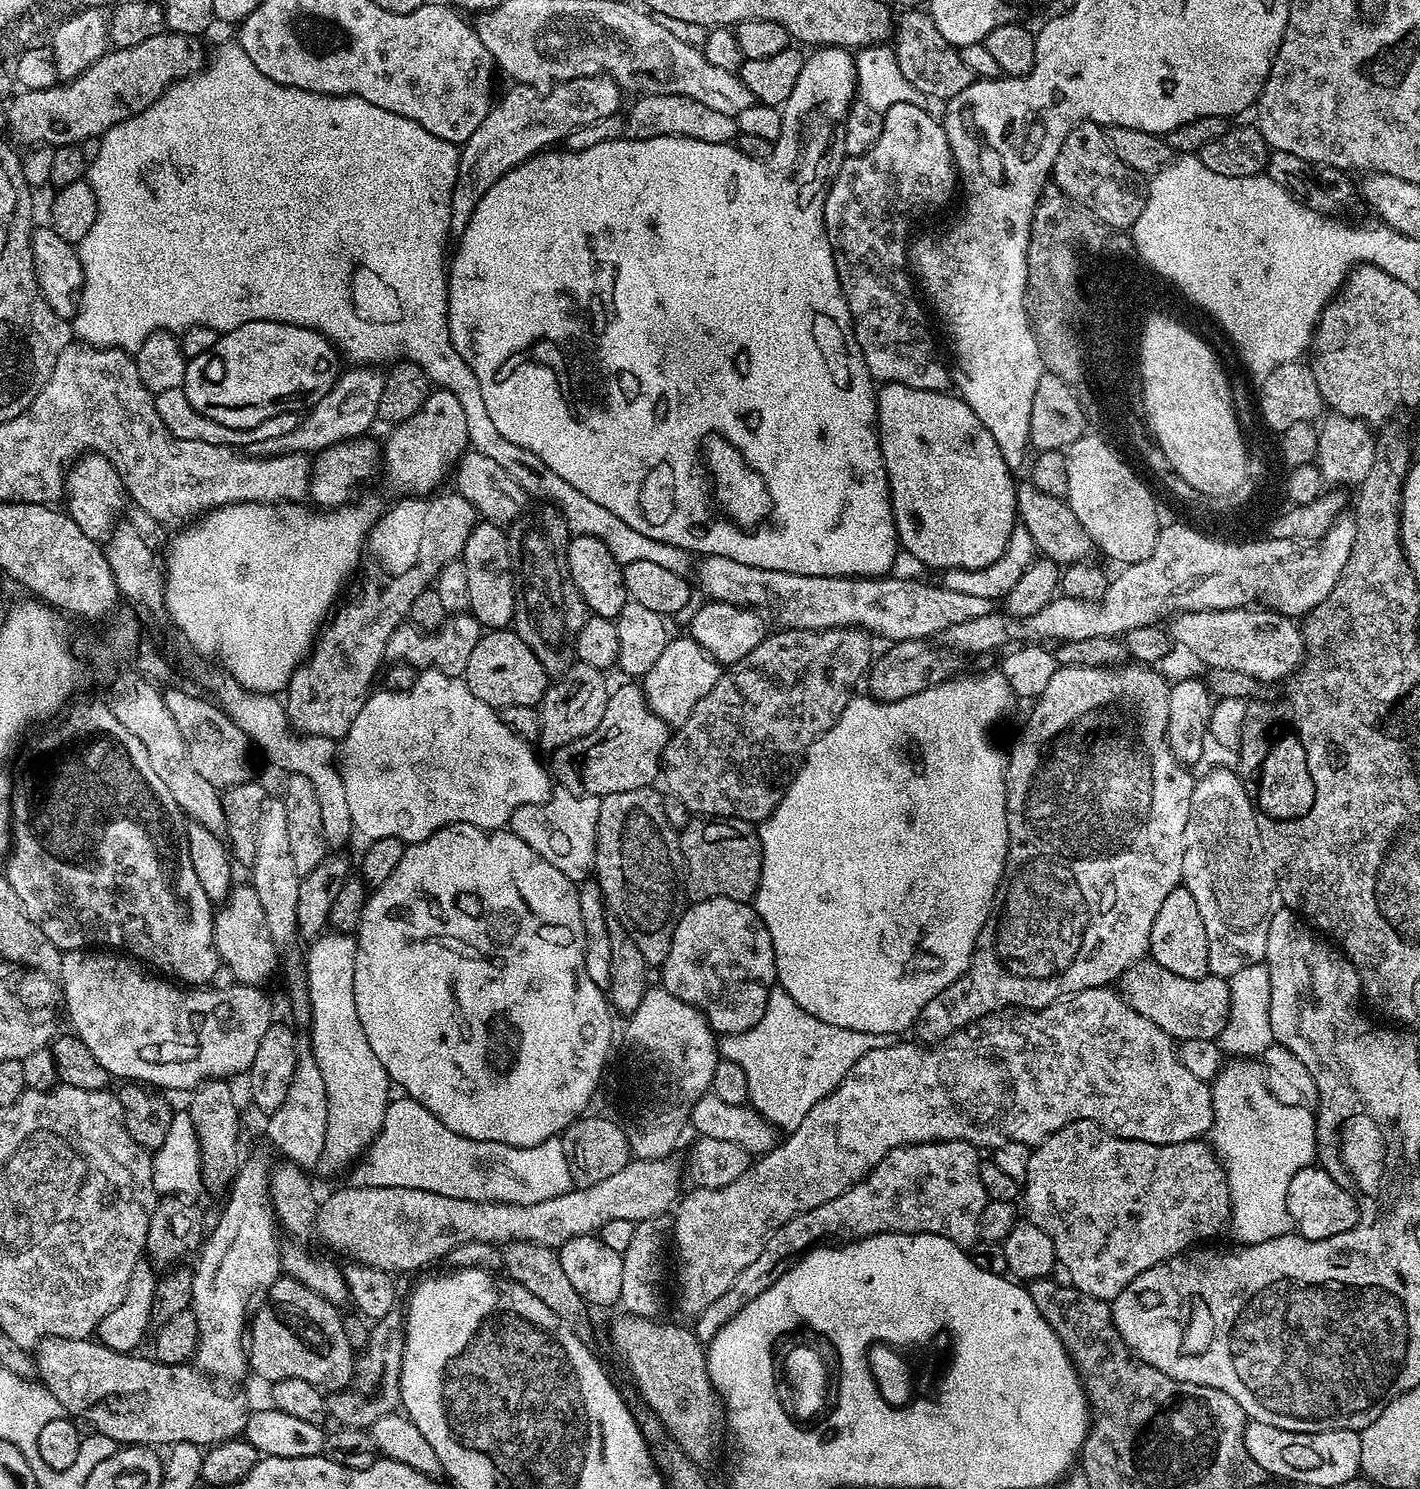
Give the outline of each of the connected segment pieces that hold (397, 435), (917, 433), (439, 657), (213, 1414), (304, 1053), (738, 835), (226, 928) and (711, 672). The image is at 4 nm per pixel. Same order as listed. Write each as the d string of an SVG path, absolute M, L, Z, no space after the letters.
M443 390L433 391L418 414L414 414L402 424L395 425L391 431L388 441L383 441L382 444L382 464L385 469L388 467L388 480L400 494L435 493L447 476L449 479L457 460L470 448L466 434L466 414L462 411L462 405L458 403L458 398L454 398L454 394Z
M884 382L879 385L876 394L876 430L880 433L880 449L882 450L882 462L886 466L888 475L888 489L892 499L892 513L896 523L896 539L899 547L904 548L920 564L928 568L965 568L976 570L985 568L990 562L996 562L1006 550L1010 542L1010 534L1016 529L1018 517L1016 515L1016 490L1017 481L1012 481L1013 473L1008 467L1006 458L1002 458L1002 450L998 450L998 442L994 442L994 434L978 422L978 414L970 410L970 406L959 395L951 391L931 392L930 390L918 390L914 386Z
M452 614L435 630L421 630L411 622L399 624L390 634L384 650L388 662L411 664L417 670L432 670L447 676L463 677L466 661L474 646L478 646L482 635L482 625L471 614Z
M47 1336L34 1348L39 1379L50 1390L50 1394L58 1398L61 1409L81 1421L84 1419L93 1433L106 1435L116 1440L120 1446L171 1446L180 1442L211 1446L220 1444L223 1440L237 1439L243 1433L248 1425L250 1407L248 1408L242 1393L227 1392L224 1389L227 1387L221 1386L191 1363L161 1364L155 1358L147 1360L138 1355L132 1352L115 1352L92 1338L75 1340Z
M304 1038L297 1039L294 1074L290 1078L282 1106L278 1106L278 1110L267 1117L266 1134L274 1145L280 1146L283 1157L303 1168L313 1167L319 1163L325 1148L327 1108L326 1083L323 1082L322 1070L312 1052L311 1043Z
M692 818L686 827L679 829L678 835L684 855L684 891L689 901L721 896L748 902L755 897L762 874L762 846L755 823L727 818L705 822Z
M240 886L233 887L232 891L229 892L224 901L219 905L219 907L215 909L214 915L212 917L212 925L214 926L214 942L216 943L216 953L220 956L221 965L223 965L225 969L229 968L229 970L232 971L231 979L235 981L235 983L254 984L260 986L265 983L263 980L266 979L267 976L275 970L275 968L277 971L278 956L276 960L276 952L278 952L278 946L270 938L270 926L266 926L266 914L262 910L262 902L258 902L258 894L252 889L251 886L244 886L244 888L240 888Z
M688 634L669 639L666 650L662 650L658 662L650 666L650 670L642 677L644 697L660 718L669 726L679 726L694 714L694 706L714 690L714 682L718 682L722 671L722 665L714 657L692 640Z

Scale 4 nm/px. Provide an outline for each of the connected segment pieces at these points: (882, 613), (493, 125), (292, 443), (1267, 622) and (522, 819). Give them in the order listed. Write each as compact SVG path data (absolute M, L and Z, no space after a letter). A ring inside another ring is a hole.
M705 556L699 562L701 564L696 568L695 583L698 588L700 583L709 601L744 605L768 616L777 616L780 628L862 628L873 637L885 636L888 642L928 640L942 634L952 624L970 622L994 611L993 601L978 598L974 594L962 594L939 583L790 574L782 570L746 566L742 562L734 562L734 558L721 556Z
M606 75L566 80L544 94L538 100L539 91L532 85L512 86L501 100L499 97L498 103L486 114L486 118L482 118L482 126L478 126L478 130L474 130L474 134L470 134L470 138L464 141L460 148L458 174L450 202L450 233L453 237L458 238L464 233L472 211L490 190L490 186L498 182L498 178L502 178L528 157L545 151L549 146L559 145L556 143L559 140L561 143L574 130L621 111L622 90Z
M354 366L343 371L325 398L301 417L300 424L294 430L279 437L266 438L263 442L250 444L249 455L266 458L281 456L282 453L314 454L343 440L357 439L365 435L365 431L378 418L378 403L382 398L384 377L385 373L374 366Z
M1245 606L1243 608L1231 608L1230 610L1202 610L1201 612L1175 613L1170 620L1170 623L1172 623L1172 628L1170 627L1171 639L1179 646L1181 644L1186 651L1193 652L1202 663L1208 664L1207 667L1209 669L1238 670L1238 672L1250 674L1252 678L1260 681L1264 686L1268 686L1271 680L1280 680L1279 682L1287 681L1288 677L1299 668L1304 660L1304 634L1301 625L1293 617L1283 616L1281 612L1275 610L1263 610L1264 612L1259 612L1258 609L1259 607L1256 606Z
M557 791L541 804L523 804L514 810L510 830L530 850L534 850L550 866L558 866L566 878L583 882L593 875L596 866L596 827L601 797L576 796L572 792Z

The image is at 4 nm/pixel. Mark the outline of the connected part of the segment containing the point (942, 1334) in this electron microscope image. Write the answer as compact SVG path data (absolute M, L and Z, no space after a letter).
M940 1324L936 1332L928 1332L924 1340L868 1340L864 1344L864 1372L872 1380L872 1392L884 1408L892 1407L892 1412L908 1412L916 1404L940 1404L940 1392L948 1384L948 1372L956 1364L956 1328Z

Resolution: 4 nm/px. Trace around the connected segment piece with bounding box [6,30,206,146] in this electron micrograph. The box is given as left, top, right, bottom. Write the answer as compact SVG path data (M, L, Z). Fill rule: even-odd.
M165 30L154 38L146 38L146 42L138 42L138 46L105 51L103 56L99 56L73 80L58 82L53 88L24 90L19 93L21 96L13 95L7 105L7 131L12 131L13 141L21 140L21 145L24 146L79 145L84 142L80 140L95 141L118 122L146 110L177 80L201 71L206 52L200 49L200 43L199 39Z

